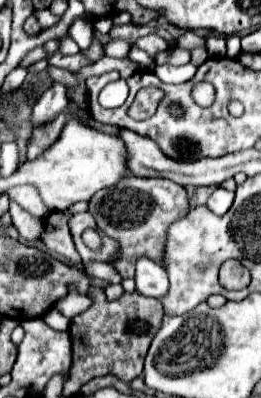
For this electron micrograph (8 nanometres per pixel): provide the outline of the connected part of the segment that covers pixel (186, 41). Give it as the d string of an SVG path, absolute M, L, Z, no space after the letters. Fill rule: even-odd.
M186 32L184 36L180 36L180 38L176 40L176 46L184 48L184 50L192 50L192 48L196 48L196 46L204 46L204 44L206 44L206 40L204 40L202 36L194 34L194 32Z

